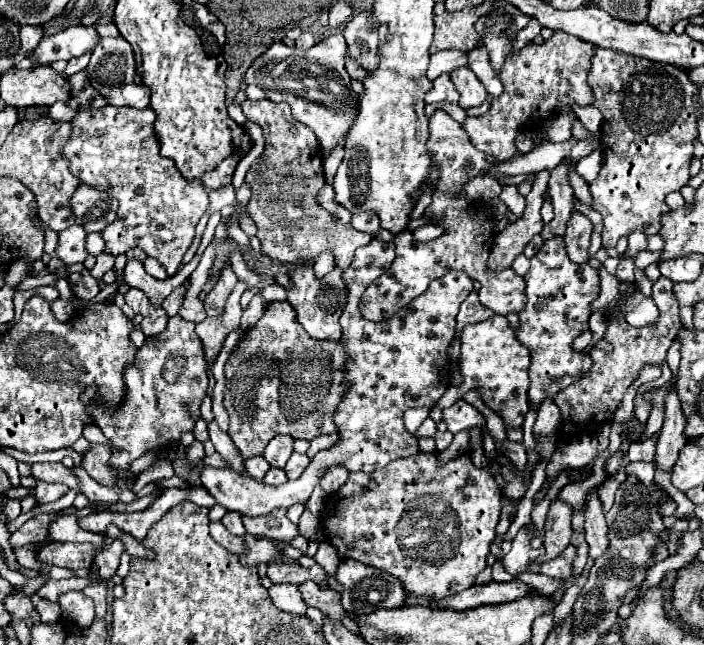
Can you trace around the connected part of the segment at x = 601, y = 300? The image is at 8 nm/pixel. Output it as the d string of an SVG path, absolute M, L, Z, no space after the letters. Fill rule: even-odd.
M601 263L599 268L600 275L600 296L594 302L592 302L592 313L599 309L605 309L608 304L613 301L619 295L619 282L615 276L611 275Z

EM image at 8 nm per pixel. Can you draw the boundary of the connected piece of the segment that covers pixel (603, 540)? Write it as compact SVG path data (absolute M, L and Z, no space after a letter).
M592 488L588 492L586 502L588 502L588 508L584 512L584 516L586 516L586 524L584 524L586 542L588 542L588 548L590 548L590 558L596 560L610 546L610 540L608 540L608 530L610 528L608 528L608 524L604 520L602 506L600 506L600 500L598 500L598 494L596 494L596 488Z

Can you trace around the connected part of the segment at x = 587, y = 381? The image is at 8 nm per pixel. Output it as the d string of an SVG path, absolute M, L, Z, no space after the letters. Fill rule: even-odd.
M664 276L654 282L652 300L660 310L660 320L654 326L632 328L624 320L608 320L608 330L604 338L614 346L614 350L606 354L594 348L594 372L590 372L590 376L582 376L582 380L570 384L570 388L564 388L562 392L558 392L558 398L554 398L564 418L564 434L594 432L596 426L600 426L602 422L612 422L612 414L620 406L620 400L628 386L638 378L638 370L644 364L662 364L666 360L666 352L682 328L678 316L678 300L672 292L672 286L674 282L666 280Z

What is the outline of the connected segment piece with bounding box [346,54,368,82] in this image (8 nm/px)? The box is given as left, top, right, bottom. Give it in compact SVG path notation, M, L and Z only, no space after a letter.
M346 54L346 70L348 70L348 74L350 74L350 78L352 78L354 82L362 82L362 80L368 76L366 70L362 70L358 64L354 64L354 60L348 58L348 54Z

